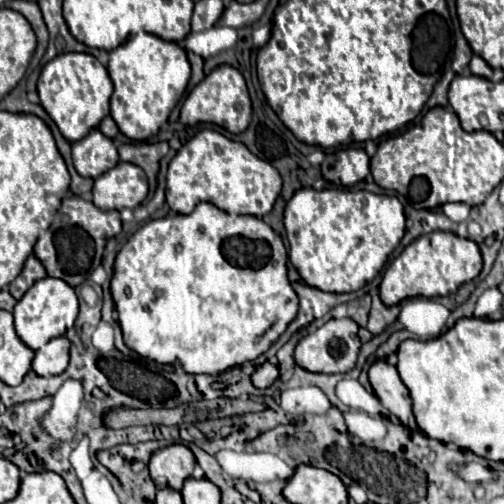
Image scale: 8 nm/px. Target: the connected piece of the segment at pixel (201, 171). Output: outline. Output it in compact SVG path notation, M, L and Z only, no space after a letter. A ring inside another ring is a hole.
M200 130L188 140L168 166L166 202L176 214L190 214L196 204L210 202L228 214L266 216L282 190L282 178L278 170L256 158L242 142L228 140L216 130Z

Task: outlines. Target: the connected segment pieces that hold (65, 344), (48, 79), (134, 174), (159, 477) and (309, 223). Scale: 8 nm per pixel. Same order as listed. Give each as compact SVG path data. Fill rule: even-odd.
M62 336L52 338L48 344L44 344L44 348L36 350L32 370L44 378L62 374L68 366L68 358L70 358L68 350L70 350L68 338L62 338Z
M60 54L48 62L38 78L38 96L42 108L56 122L60 134L68 142L82 140L92 128L96 128L110 112L112 80L106 68L92 54Z
M120 162L94 180L92 194L100 210L136 208L148 194L148 178L136 164Z
M172 444L160 448L150 458L150 476L156 488L182 490L184 480L192 476L194 454L184 444Z
M298 190L284 210L284 226L290 244L290 262L308 286L320 288L322 292L356 292L364 284L372 282L384 268L388 256L400 244L404 236L406 216L402 204L394 196L372 194L366 190Z

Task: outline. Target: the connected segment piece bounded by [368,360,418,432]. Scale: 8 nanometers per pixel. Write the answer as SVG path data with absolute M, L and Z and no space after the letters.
M378 360L372 364L368 376L374 388L374 394L388 408L388 412L394 414L400 420L400 424L406 426L410 432L418 432L418 424L412 416L410 392L402 384L398 370L390 366L386 360Z

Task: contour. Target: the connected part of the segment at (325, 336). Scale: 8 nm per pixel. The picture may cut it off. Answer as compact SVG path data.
M350 318L342 320L328 320L322 328L316 332L304 336L294 350L294 360L300 368L308 372L324 372L324 374L344 374L350 372L356 366L356 358L360 352L360 340L358 340L358 324Z

